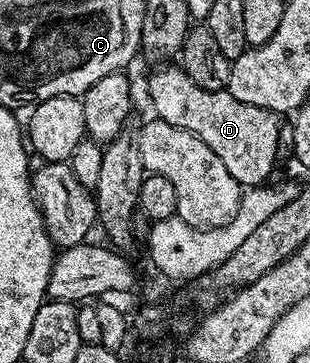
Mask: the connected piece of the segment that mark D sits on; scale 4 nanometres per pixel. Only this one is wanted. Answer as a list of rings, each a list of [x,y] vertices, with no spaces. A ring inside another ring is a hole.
[[[169,63],[166,69],[157,69],[149,77],[149,101],[158,118],[183,131],[191,131],[215,155],[219,155],[219,163],[231,171],[231,175],[243,187],[256,187],[270,180],[269,172],[277,161],[277,144],[281,141],[282,118],[263,107],[251,107],[251,103],[239,103],[239,99],[232,97],[226,90],[207,91],[195,83],[176,64]]]

